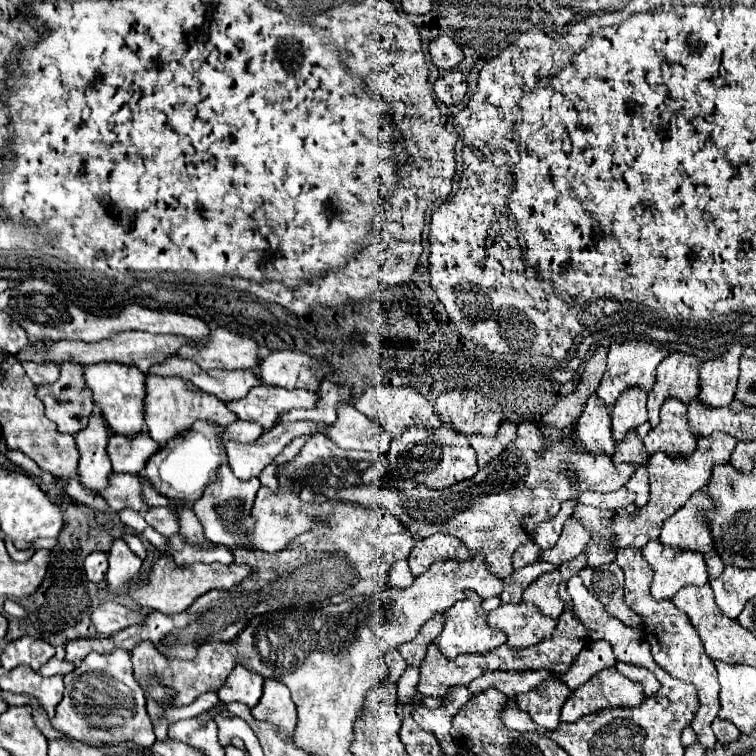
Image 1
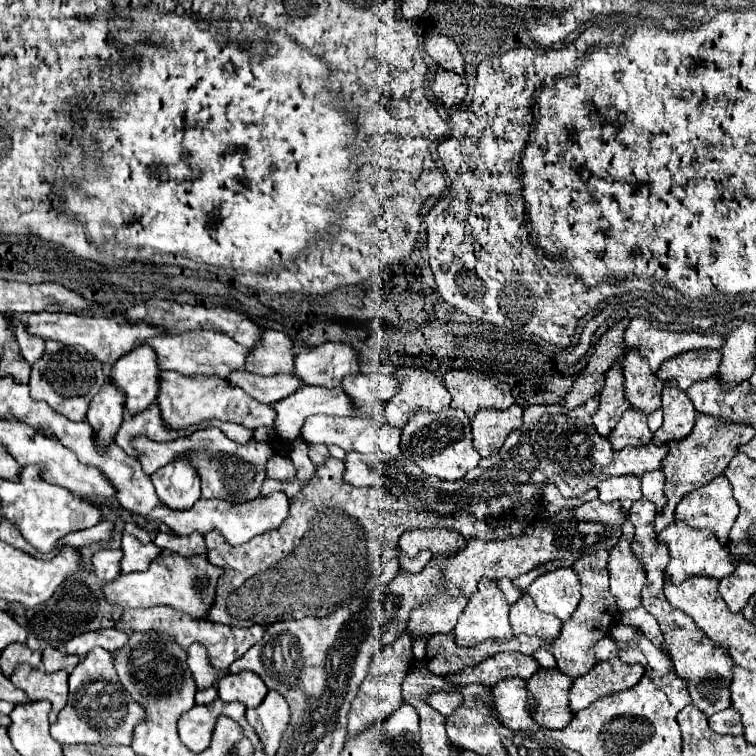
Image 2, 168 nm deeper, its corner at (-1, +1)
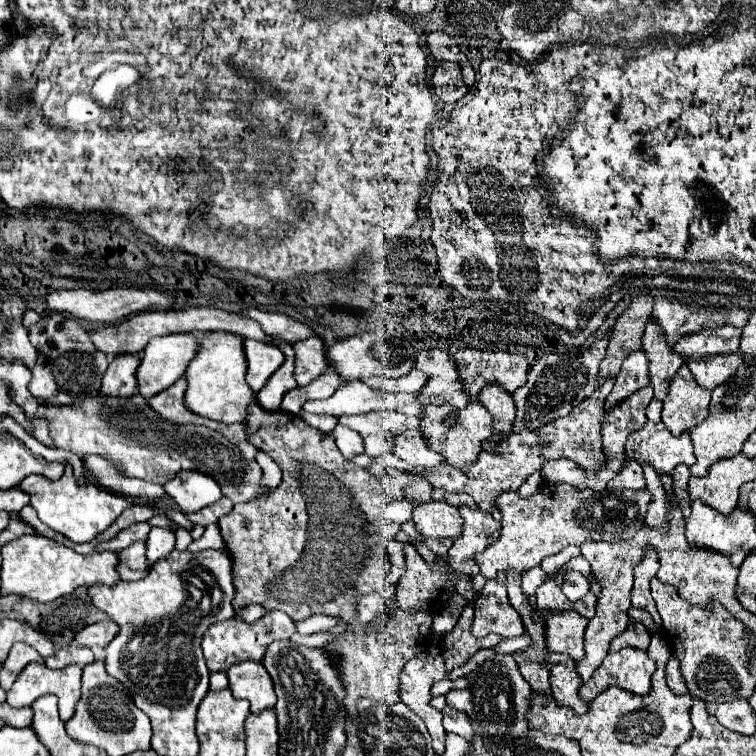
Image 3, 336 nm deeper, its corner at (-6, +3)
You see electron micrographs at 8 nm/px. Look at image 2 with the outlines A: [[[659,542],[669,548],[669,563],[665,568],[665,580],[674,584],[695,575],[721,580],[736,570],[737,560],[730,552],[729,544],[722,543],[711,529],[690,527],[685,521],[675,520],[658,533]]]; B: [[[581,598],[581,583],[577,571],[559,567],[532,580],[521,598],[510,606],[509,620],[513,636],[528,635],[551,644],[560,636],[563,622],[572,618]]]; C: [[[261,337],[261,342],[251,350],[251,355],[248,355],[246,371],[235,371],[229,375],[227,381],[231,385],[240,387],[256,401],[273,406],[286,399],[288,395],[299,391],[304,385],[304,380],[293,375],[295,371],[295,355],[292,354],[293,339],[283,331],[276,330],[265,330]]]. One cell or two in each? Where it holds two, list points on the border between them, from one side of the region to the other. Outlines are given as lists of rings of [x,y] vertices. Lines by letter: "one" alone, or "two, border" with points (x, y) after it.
A: one
B: two, border (524, 592), (532, 599), (539, 610), (552, 612), (562, 622)
C: two, border (246, 371), (260, 375), (292, 374)

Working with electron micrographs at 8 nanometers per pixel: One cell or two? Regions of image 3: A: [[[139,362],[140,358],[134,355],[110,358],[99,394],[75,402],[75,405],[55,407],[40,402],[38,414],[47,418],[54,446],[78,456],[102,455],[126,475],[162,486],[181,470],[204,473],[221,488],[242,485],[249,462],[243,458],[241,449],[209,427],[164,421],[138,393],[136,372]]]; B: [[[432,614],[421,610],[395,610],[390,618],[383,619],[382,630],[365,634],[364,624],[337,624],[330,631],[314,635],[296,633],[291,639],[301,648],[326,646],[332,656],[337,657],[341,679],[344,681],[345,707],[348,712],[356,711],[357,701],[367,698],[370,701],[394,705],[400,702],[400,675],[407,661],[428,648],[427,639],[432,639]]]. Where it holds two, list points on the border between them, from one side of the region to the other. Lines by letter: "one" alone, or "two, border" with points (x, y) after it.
A: two, border (137, 392), (127, 397), (99, 395)
B: one

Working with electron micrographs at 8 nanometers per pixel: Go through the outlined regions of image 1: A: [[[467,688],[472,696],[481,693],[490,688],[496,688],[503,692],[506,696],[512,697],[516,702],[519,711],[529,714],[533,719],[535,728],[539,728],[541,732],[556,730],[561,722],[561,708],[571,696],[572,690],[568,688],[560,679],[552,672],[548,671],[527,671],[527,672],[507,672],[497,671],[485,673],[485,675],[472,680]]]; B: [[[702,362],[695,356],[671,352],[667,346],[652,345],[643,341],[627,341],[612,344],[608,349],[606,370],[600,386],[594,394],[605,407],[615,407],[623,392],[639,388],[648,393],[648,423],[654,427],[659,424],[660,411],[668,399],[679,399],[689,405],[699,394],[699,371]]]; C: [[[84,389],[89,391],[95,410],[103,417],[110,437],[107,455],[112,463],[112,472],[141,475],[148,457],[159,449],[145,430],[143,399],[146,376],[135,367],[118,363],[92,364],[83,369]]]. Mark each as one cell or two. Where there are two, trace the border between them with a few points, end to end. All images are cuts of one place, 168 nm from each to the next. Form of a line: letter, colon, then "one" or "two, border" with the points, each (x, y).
A: two, border (556, 678), (547, 679), (529, 691), (519, 692), (513, 698)
B: two, border (670, 351), (656, 366), (655, 381), (648, 393)
C: two, border (144, 430), (132, 438), (125, 438), (115, 433), (110, 435)

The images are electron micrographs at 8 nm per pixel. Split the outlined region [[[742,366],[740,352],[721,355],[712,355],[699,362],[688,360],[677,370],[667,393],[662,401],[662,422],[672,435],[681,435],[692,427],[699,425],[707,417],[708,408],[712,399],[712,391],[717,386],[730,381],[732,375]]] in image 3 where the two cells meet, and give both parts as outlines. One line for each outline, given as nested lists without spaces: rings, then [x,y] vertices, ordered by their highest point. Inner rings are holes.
[[[736,352],[712,355],[699,362],[688,360],[687,364],[697,385],[712,392],[717,386],[730,381],[742,366],[742,358],[740,352]]]
[[[688,364],[677,370],[662,401],[662,422],[672,435],[681,435],[707,417],[712,392],[695,382]]]

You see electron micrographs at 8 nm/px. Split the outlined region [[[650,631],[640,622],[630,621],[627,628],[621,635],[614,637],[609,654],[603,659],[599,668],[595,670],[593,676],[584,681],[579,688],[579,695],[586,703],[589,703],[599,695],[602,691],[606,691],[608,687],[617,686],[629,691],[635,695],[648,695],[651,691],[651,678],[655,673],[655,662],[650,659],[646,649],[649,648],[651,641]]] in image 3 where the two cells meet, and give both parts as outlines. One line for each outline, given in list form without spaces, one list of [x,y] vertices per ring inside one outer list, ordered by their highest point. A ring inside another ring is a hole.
[[[630,621],[621,635],[614,637],[609,653],[617,653],[623,648],[632,648],[646,651],[651,641],[650,631],[640,622]]]
[[[623,648],[617,653],[609,653],[593,676],[583,682],[579,695],[589,703],[611,686],[621,687],[635,695],[648,695],[655,666],[648,653],[639,649]]]

